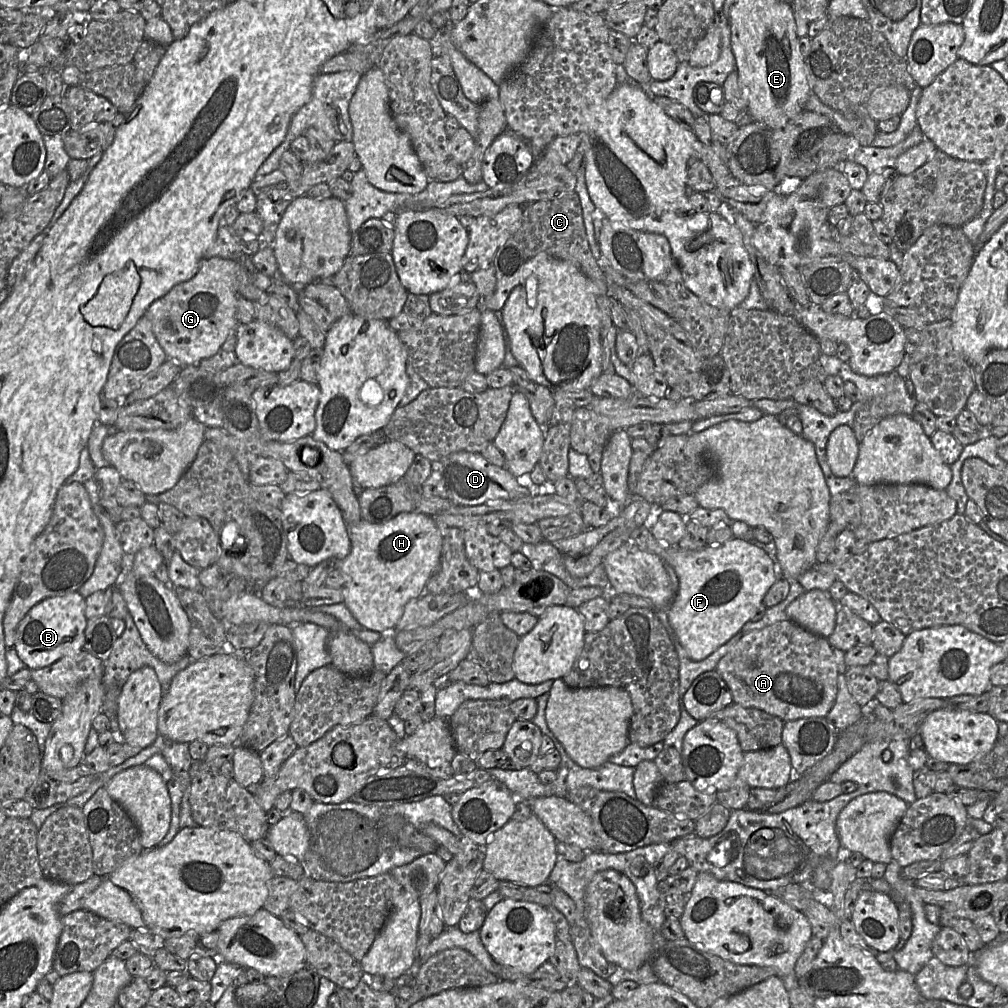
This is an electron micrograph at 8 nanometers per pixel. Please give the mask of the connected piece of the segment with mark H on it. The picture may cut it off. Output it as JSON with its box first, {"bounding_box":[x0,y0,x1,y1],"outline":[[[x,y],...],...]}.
{"bounding_box":[340,512,442,632],"outline":[[[420,512],[401,513],[380,524],[361,519],[356,524],[347,525],[351,540],[351,551],[340,562],[345,583],[341,588],[343,603],[354,618],[365,628],[375,632],[394,629],[402,617],[406,604],[420,597],[428,581],[437,573],[442,554],[442,531],[432,516]]]}

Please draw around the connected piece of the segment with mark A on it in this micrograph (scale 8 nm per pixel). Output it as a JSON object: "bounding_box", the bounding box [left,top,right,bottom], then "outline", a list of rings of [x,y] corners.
{"bounding_box":[717,619,838,722],"outline":[[[787,619],[743,636],[718,662],[717,673],[729,687],[733,703],[756,708],[784,722],[801,718],[826,717],[837,696],[838,670],[828,639]]]}

